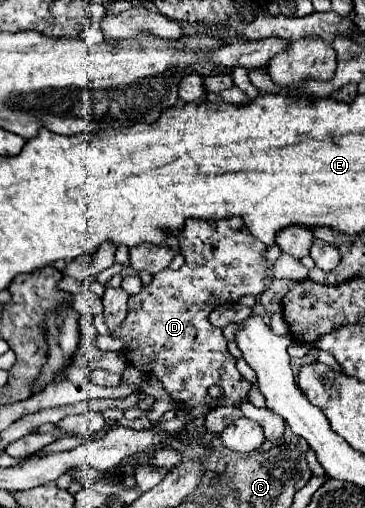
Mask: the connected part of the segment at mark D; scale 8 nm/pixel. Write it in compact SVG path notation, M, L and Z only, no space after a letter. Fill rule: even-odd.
M240 218L220 222L188 220L178 234L184 266L156 274L150 286L130 296L128 316L112 336L124 340L128 362L142 372L158 376L166 392L182 402L186 410L196 406L238 406L252 384L238 372L236 358L228 352L228 342L220 328L208 322L208 314L224 302L236 302L242 294L262 292L268 266L262 260L264 244L256 240ZM210 386L222 386L222 404L208 394Z

